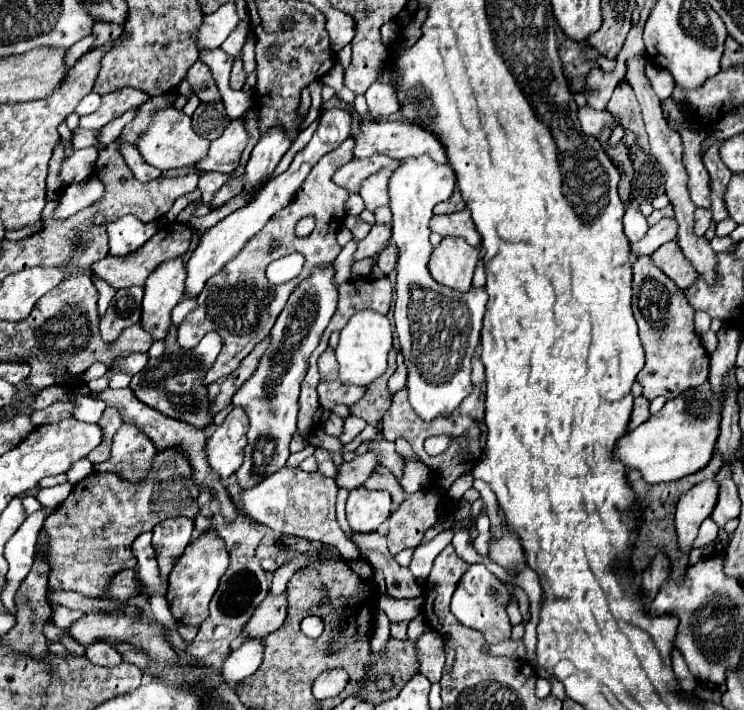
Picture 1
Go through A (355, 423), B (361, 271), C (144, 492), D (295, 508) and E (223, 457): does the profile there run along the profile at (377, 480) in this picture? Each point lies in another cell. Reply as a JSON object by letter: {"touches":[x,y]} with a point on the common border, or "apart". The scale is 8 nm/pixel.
{"A":"apart","B":"apart","C":"apart","D":"apart","E":"apart"}

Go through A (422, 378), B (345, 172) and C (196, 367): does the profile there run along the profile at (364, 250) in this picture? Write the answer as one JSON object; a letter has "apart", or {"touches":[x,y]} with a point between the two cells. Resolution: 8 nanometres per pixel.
{"A":{"touches":[390,232]},"B":"apart","C":"apart"}

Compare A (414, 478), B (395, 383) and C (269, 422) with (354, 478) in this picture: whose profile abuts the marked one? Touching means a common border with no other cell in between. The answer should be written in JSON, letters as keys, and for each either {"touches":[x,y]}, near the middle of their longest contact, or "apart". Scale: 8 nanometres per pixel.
{"A":"apart","B":"apart","C":"apart"}

